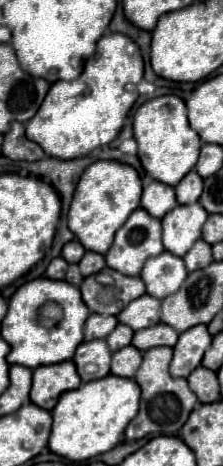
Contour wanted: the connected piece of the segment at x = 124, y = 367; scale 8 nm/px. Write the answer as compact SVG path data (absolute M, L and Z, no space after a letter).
M127 345L123 349L119 349L117 353L113 353L113 361L111 361L111 375L117 377L133 377L141 365L141 357L143 353L139 349L135 349L133 345Z

